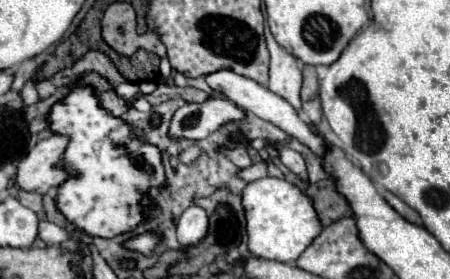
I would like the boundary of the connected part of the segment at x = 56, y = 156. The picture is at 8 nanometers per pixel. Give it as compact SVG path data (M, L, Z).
M52 135L38 141L18 163L16 185L36 193L48 193L50 189L60 187L64 179L68 179L68 167L64 165L66 147L66 135Z

